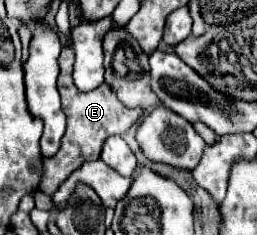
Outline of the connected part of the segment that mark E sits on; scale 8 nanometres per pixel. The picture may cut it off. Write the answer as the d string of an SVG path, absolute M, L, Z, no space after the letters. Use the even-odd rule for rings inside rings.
M71 48L61 50L59 68L61 68L59 94L61 94L61 108L67 116L67 132L61 140L59 152L55 156L43 158L43 180L39 182L39 190L45 194L53 194L59 188L59 184L63 184L63 180L67 180L67 176L75 172L75 168L79 168L79 164L87 160L97 160L105 138L113 134L123 134L143 116L143 108L127 108L119 104L117 96L111 92L111 86L107 84L101 84L99 88L91 92L79 92L71 78L71 72L73 72L73 50Z

